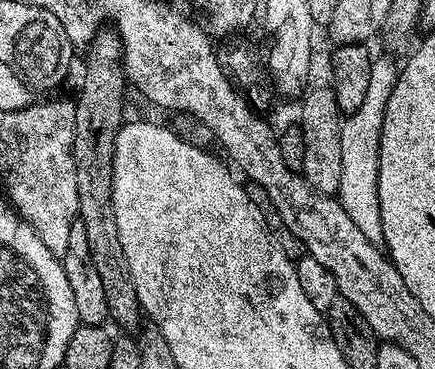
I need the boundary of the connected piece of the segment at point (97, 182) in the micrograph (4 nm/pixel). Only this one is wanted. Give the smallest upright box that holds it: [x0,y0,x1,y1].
[73,31,145,331]

